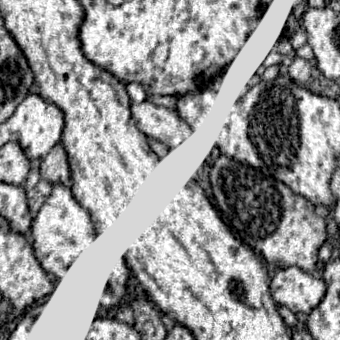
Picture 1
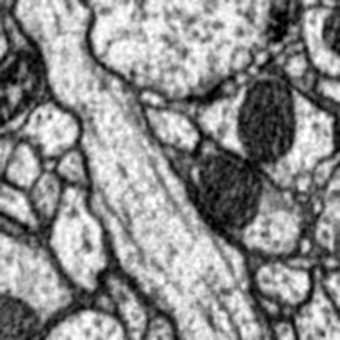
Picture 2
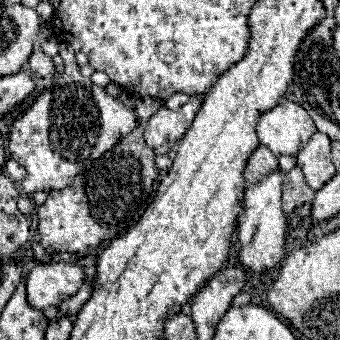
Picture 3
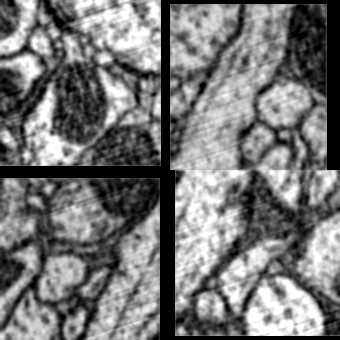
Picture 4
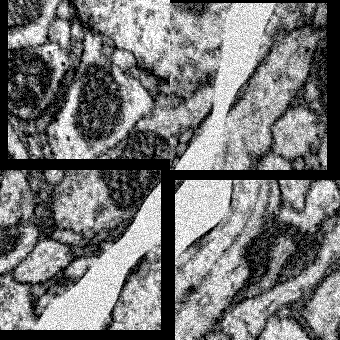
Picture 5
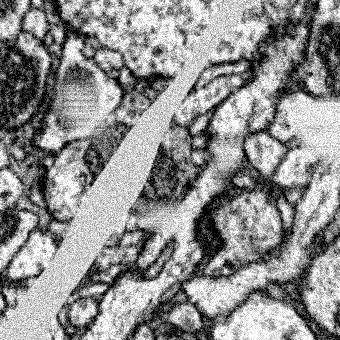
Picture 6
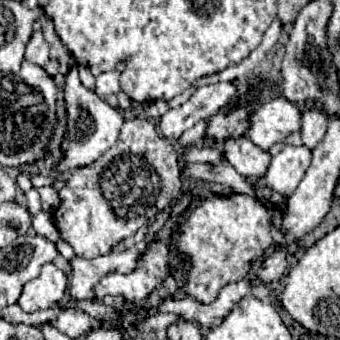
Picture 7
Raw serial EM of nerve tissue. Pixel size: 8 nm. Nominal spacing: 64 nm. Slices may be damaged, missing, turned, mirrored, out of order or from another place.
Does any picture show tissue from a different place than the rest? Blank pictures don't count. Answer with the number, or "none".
none

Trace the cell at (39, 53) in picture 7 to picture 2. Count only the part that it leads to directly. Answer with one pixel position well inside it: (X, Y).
(294, 68)

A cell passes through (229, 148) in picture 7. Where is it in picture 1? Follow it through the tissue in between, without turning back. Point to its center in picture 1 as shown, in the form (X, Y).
(53, 167)

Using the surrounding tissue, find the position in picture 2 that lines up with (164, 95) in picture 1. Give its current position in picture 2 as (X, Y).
(176, 101)

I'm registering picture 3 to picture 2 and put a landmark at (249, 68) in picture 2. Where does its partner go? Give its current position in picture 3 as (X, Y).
(90, 68)

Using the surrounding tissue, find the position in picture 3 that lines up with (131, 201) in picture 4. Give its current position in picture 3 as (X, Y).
(124, 212)

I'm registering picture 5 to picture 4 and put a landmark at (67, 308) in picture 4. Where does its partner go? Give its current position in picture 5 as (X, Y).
(42, 289)

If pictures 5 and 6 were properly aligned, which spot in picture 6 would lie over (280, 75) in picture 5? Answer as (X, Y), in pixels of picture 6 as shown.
(278, 57)

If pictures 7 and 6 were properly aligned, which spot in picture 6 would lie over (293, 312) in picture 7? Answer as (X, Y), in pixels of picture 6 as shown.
(319, 315)

